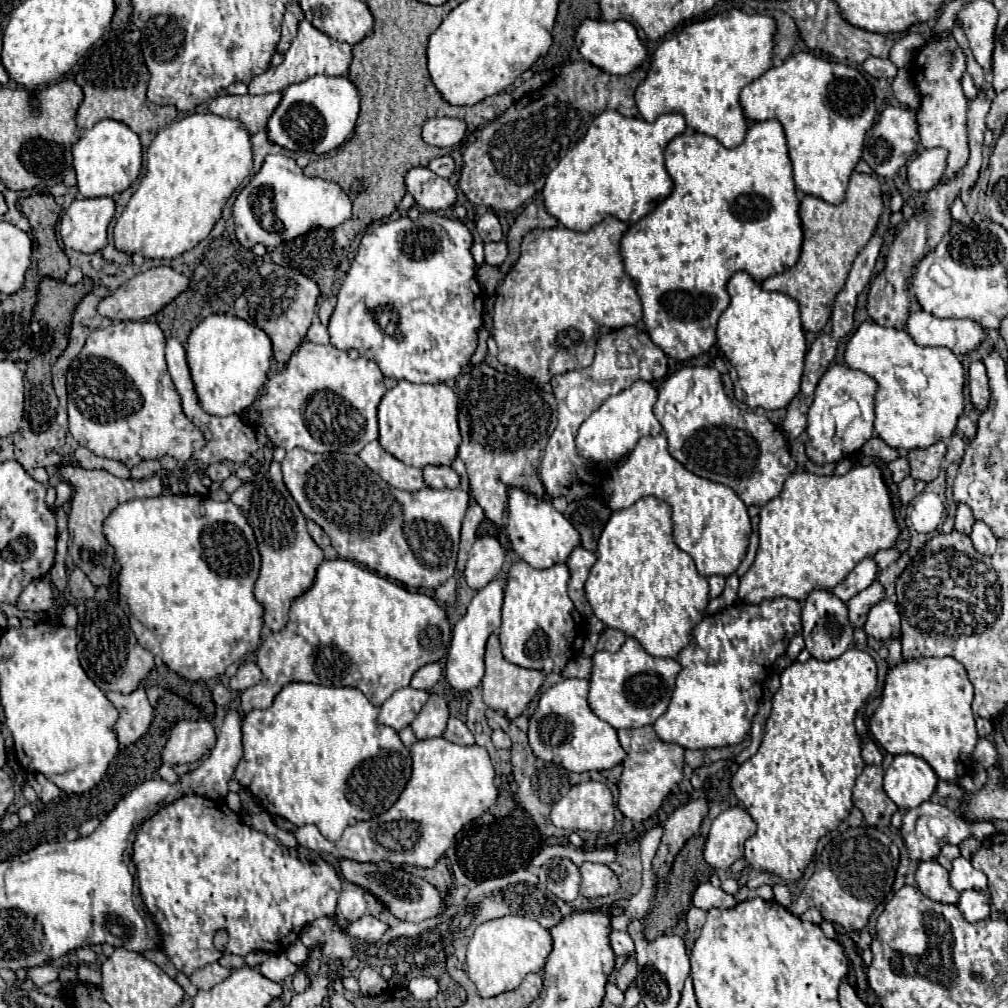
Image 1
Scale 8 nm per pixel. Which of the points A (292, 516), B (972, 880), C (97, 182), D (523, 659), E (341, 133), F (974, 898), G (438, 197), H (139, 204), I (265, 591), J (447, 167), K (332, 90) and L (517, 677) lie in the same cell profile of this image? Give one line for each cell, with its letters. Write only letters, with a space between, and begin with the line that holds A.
A I
B
C
D
E K
F
G
H
J
L

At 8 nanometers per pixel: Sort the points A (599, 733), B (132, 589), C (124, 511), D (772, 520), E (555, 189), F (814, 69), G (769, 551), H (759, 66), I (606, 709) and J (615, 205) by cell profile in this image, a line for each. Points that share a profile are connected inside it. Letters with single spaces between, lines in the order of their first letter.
A
B C
D G
E J
F
H
I

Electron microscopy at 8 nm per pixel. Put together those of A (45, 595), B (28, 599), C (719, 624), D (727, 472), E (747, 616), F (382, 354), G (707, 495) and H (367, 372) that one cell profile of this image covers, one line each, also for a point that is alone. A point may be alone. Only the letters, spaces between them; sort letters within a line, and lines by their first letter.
A B
C E
D
F
G
H

